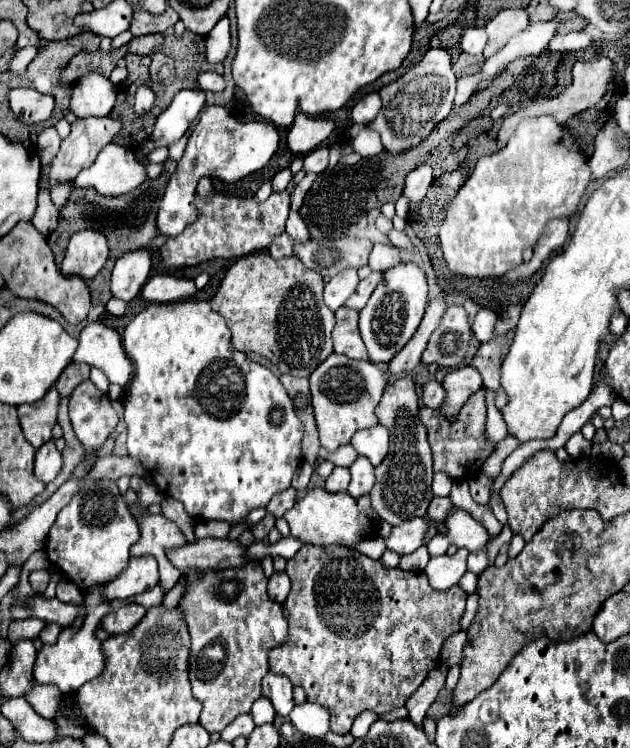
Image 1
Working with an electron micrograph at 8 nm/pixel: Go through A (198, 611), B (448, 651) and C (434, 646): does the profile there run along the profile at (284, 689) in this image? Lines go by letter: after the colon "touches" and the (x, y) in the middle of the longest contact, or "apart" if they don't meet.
A: touches (261, 682)
B: apart
C: touches (283, 675)

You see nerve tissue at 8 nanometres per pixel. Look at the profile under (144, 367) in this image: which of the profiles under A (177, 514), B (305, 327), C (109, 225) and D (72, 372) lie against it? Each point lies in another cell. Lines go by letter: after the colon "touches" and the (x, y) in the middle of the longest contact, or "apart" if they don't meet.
A: touches (180, 503)
B: touches (228, 328)
C: apart
D: apart

